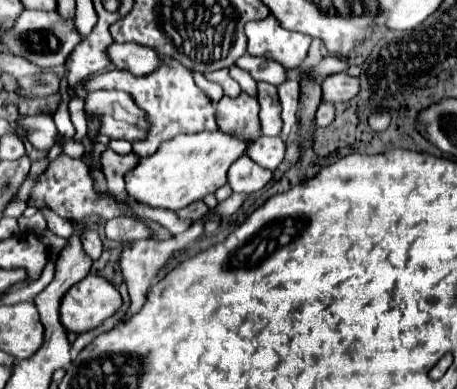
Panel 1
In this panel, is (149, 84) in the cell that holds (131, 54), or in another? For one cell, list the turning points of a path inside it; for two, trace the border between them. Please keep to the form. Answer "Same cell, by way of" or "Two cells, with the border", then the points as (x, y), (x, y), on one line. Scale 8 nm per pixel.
Two cells, with the border (113, 67), (119, 70), (130, 71), (135, 76), (151, 75), (160, 67), (163, 67), (165, 58)

